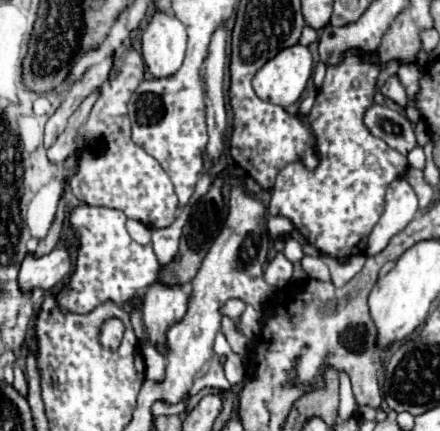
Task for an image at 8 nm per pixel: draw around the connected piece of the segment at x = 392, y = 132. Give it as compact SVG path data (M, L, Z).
M372 104L372 110L368 110L364 116L364 122L376 138L382 138L390 148L398 150L404 156L418 146L414 124L396 110Z

